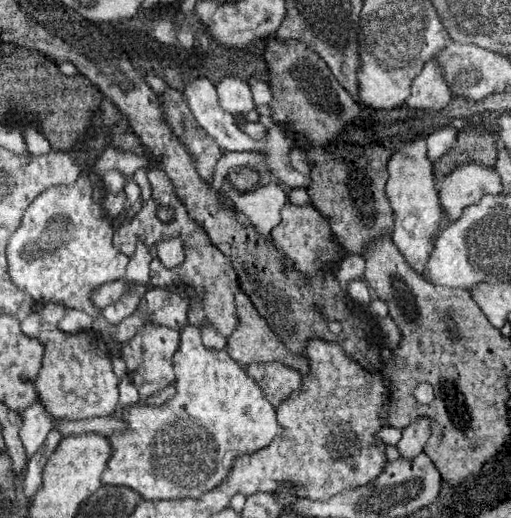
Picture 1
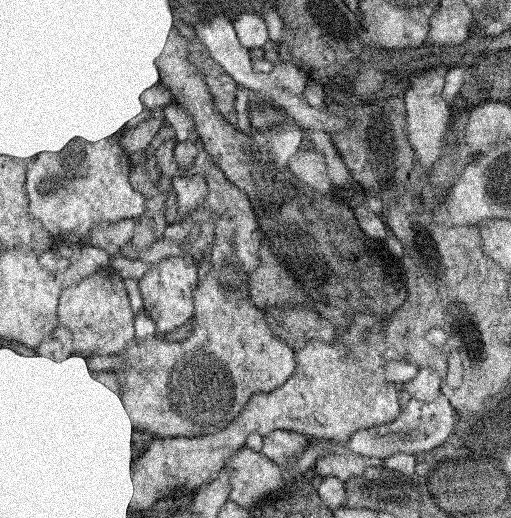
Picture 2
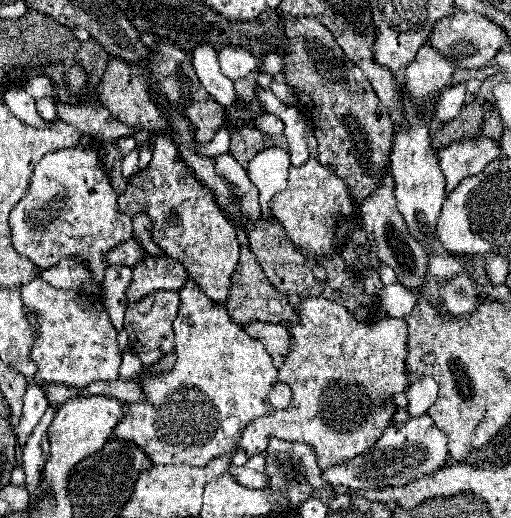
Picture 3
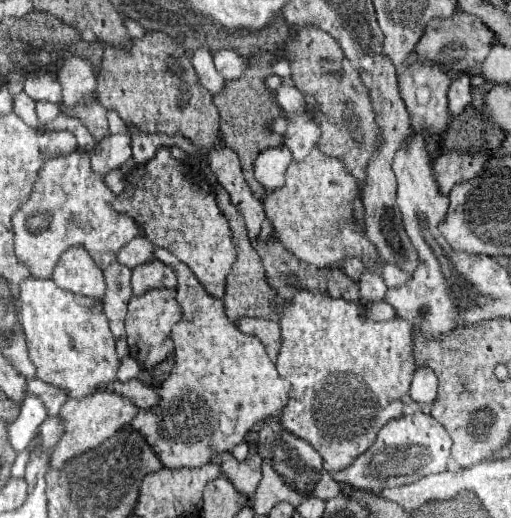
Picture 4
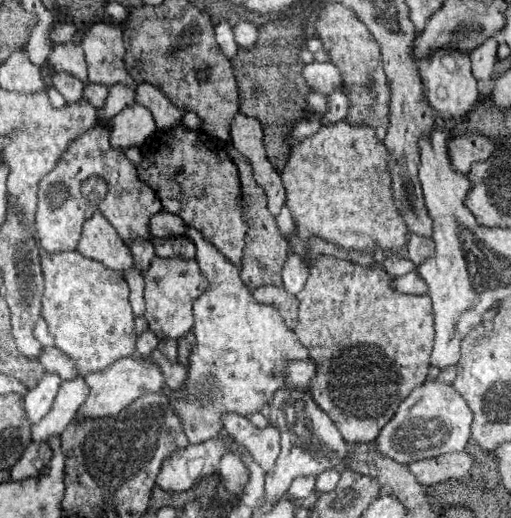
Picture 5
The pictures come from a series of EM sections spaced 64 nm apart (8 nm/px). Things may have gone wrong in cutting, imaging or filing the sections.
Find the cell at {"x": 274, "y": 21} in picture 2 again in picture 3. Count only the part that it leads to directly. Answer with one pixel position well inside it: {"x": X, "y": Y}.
{"x": 272, "y": 63}

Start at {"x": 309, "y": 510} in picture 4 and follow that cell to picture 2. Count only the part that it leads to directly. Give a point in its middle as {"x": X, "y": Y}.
{"x": 333, "y": 493}

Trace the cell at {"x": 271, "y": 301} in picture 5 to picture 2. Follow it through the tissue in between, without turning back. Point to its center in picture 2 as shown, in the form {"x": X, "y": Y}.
{"x": 296, "y": 328}

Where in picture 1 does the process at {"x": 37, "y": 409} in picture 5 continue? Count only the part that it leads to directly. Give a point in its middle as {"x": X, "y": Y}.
{"x": 37, "y": 421}

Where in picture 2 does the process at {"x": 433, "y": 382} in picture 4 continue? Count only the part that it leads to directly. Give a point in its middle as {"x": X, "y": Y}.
{"x": 426, "y": 386}

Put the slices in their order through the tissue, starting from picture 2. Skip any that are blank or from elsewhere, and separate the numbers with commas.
2, 1, 3, 4, 5

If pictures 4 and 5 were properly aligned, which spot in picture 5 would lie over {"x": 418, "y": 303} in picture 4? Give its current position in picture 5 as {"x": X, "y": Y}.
{"x": 439, "y": 278}

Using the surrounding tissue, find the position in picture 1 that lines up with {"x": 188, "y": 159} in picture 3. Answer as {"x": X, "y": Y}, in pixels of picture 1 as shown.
{"x": 183, "y": 195}

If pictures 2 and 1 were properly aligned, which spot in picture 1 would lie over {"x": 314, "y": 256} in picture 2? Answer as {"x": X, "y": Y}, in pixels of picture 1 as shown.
{"x": 297, "y": 319}

